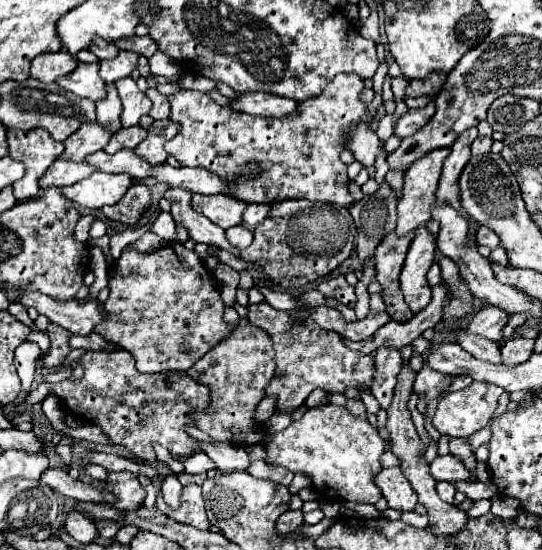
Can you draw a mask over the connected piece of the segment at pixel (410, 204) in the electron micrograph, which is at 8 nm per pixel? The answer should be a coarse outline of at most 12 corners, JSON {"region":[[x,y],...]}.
{"region":[[449,148],[407,168],[397,202],[397,236],[431,218],[439,170]]}

